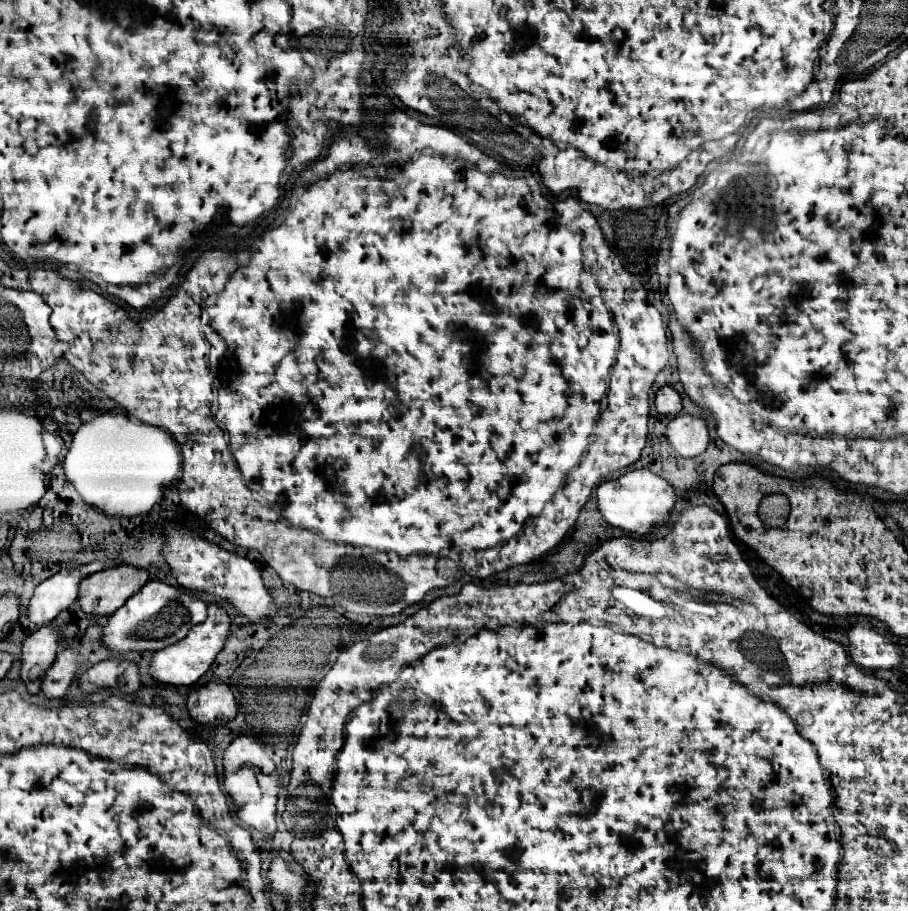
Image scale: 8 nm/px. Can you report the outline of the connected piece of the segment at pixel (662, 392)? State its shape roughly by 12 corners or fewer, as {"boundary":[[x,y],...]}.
{"boundary":[[671,385],[655,395],[661,415],[681,413],[681,397]]}

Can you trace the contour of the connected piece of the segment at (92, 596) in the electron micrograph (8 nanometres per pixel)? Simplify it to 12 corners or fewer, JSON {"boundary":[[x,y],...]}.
{"boundary":[[113,565],[83,579],[87,613],[113,615],[147,569]]}

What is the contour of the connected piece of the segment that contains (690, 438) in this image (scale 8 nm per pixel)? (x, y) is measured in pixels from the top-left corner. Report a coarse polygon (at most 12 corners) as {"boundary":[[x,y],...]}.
{"boundary":[[681,415],[667,423],[667,441],[681,457],[709,445],[703,417]]}

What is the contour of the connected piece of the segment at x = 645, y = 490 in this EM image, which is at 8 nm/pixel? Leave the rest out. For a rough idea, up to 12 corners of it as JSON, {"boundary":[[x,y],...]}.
{"boundary":[[649,469],[597,487],[609,525],[645,535],[663,525],[675,491]]}

